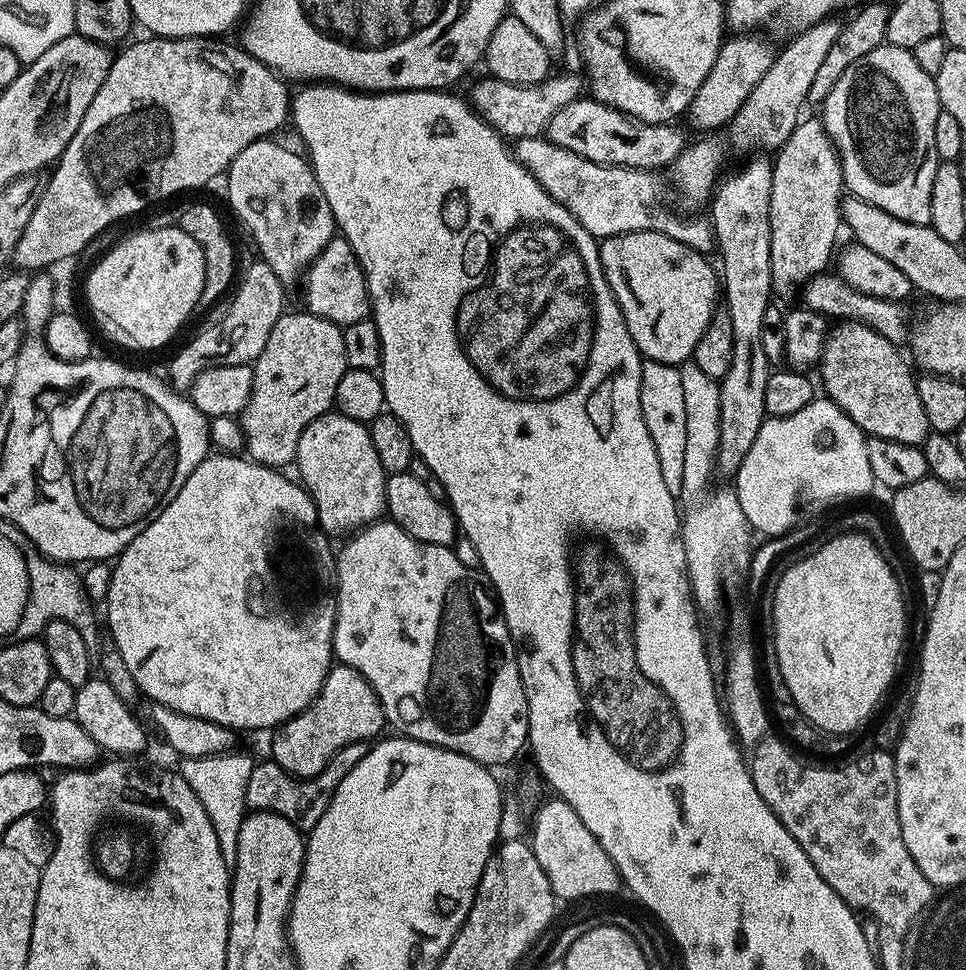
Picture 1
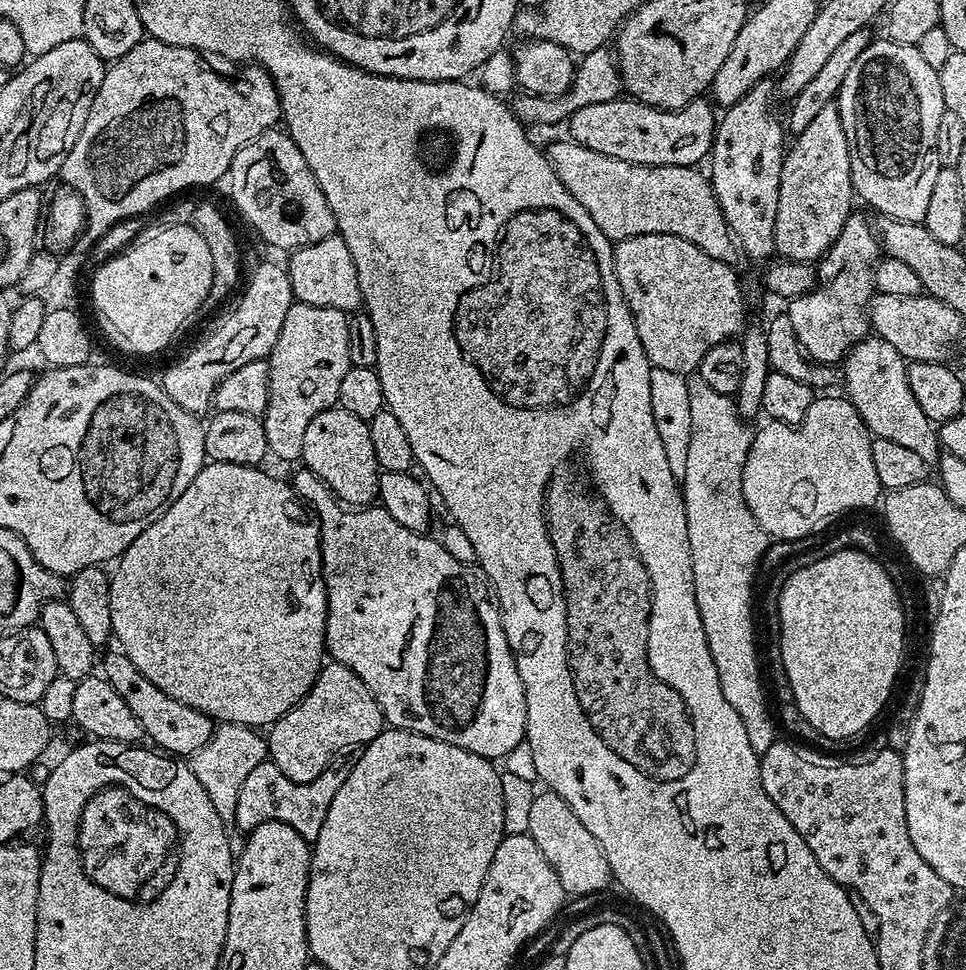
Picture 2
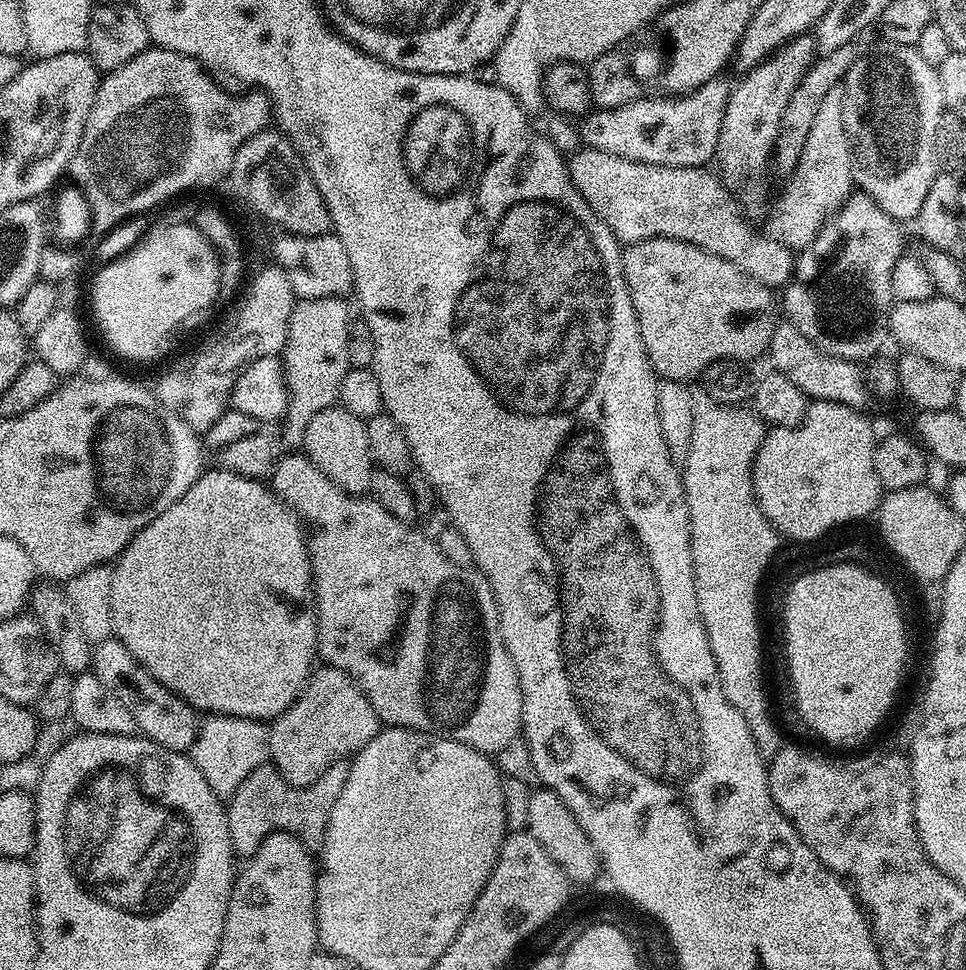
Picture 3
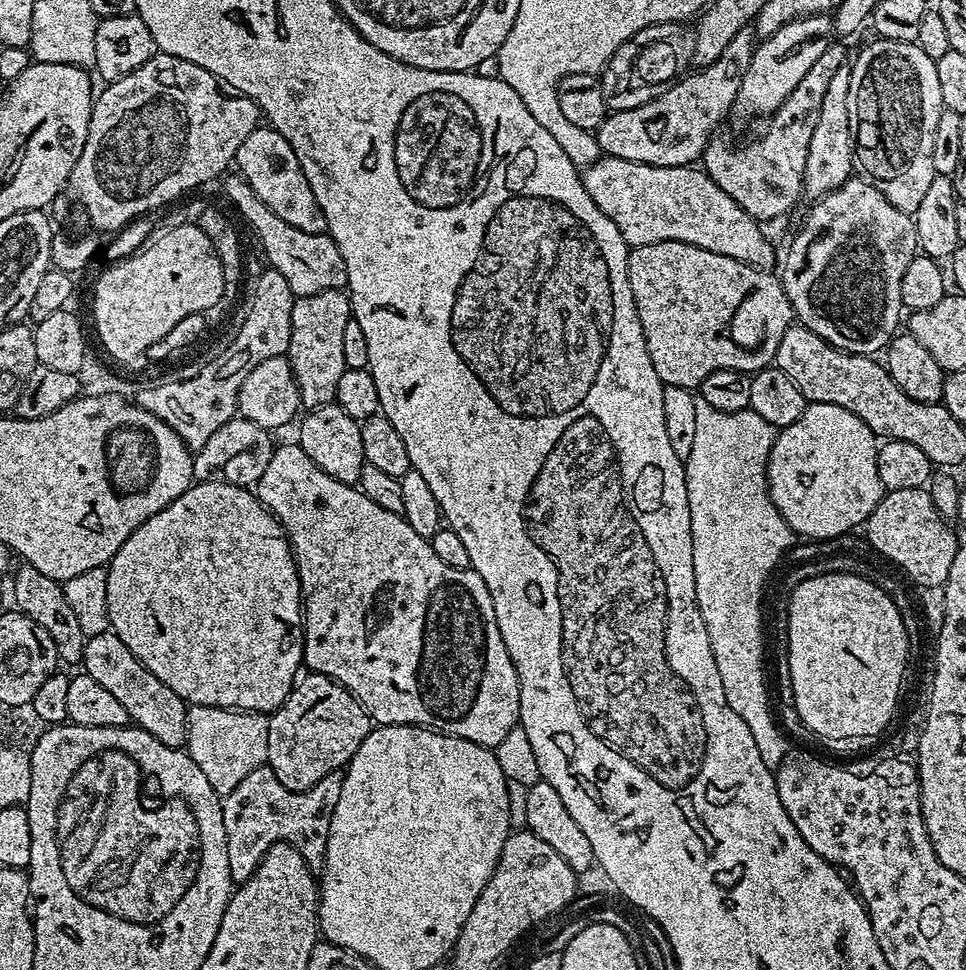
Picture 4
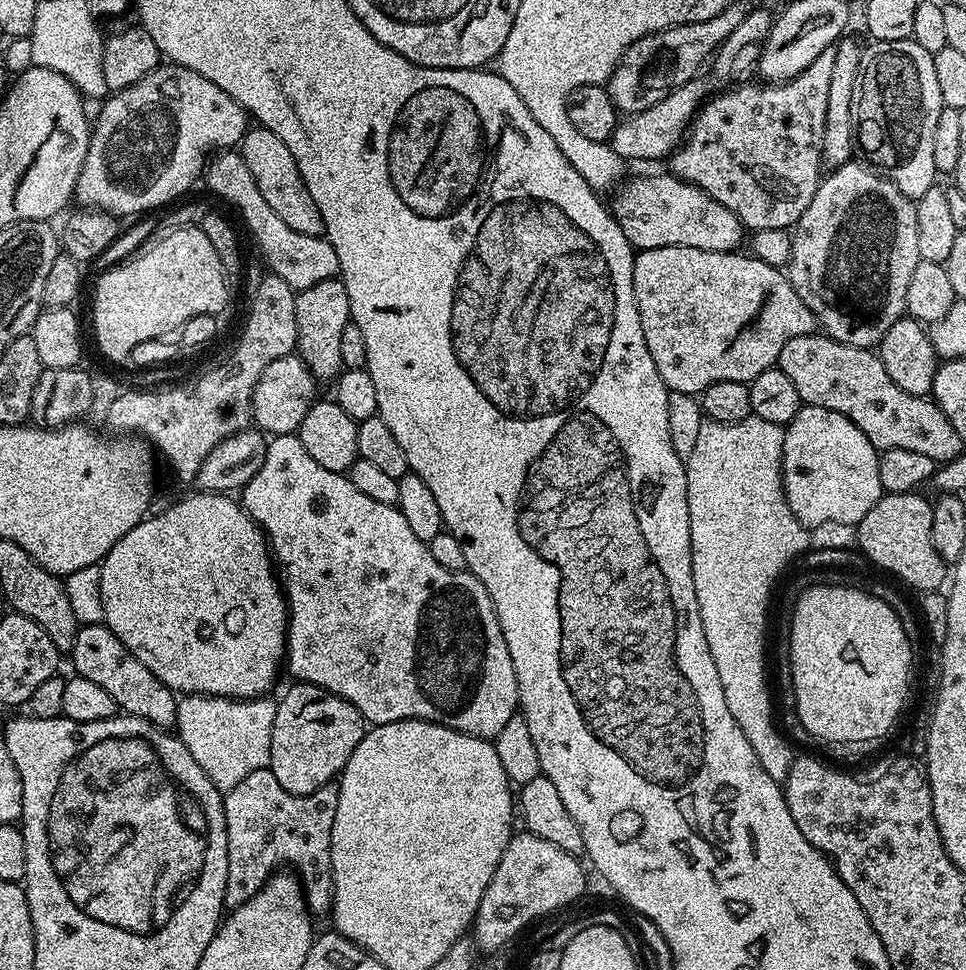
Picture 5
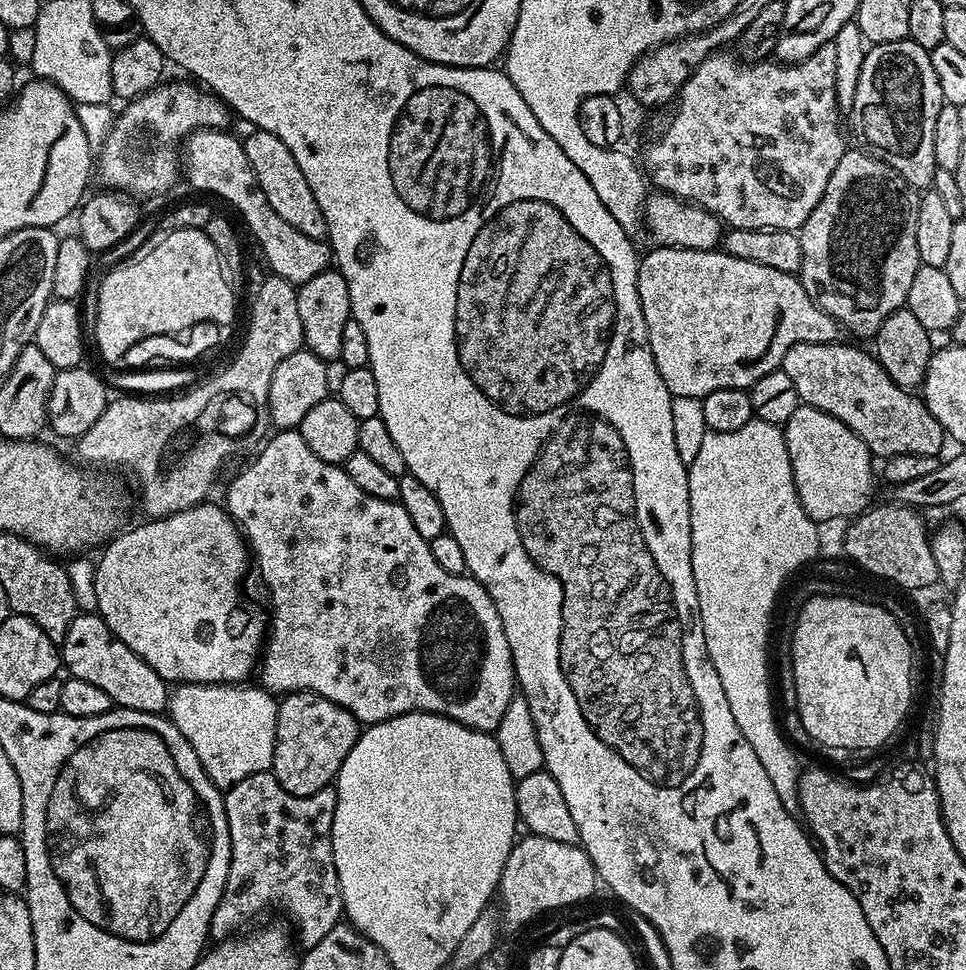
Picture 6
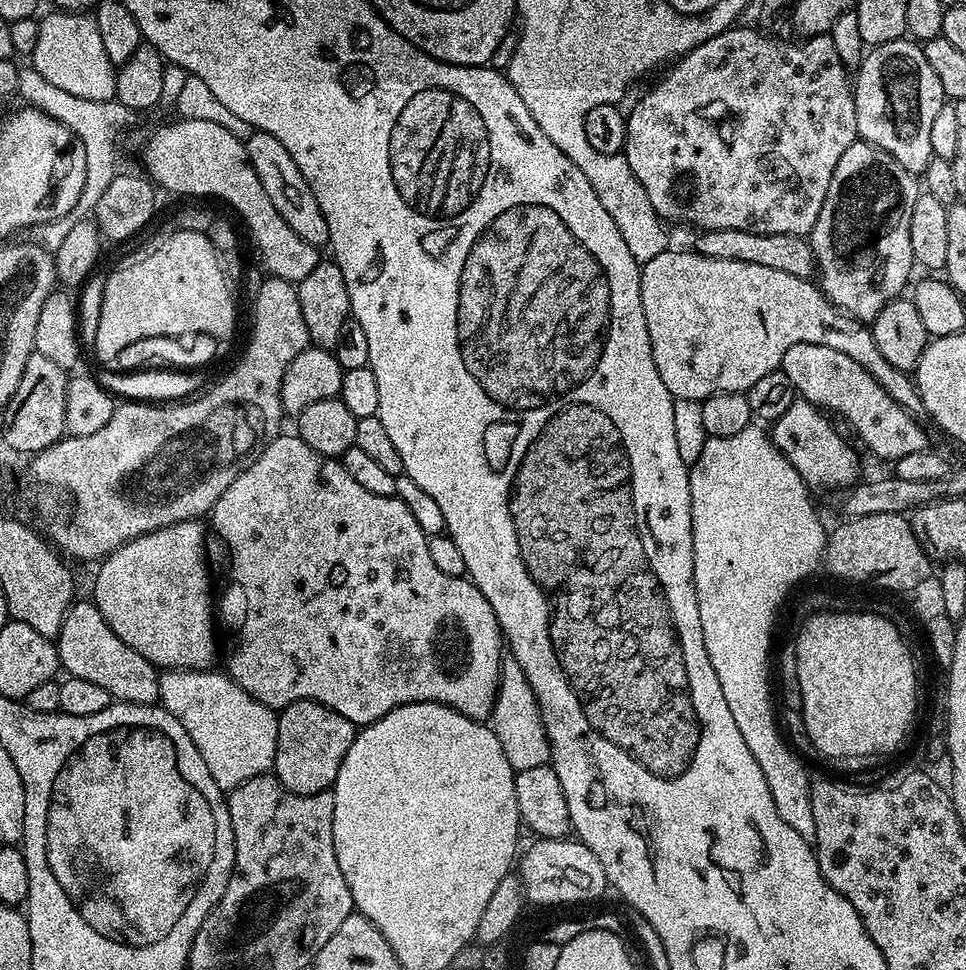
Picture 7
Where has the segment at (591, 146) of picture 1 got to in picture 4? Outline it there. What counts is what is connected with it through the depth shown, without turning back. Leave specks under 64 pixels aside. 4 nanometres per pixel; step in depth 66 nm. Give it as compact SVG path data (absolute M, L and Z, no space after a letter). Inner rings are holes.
M751 27L738 30L738 34L734 34L734 38L730 40L730 46L726 46L726 50L722 50L722 54L714 61L713 64L708 64L703 67L703 70L693 71L691 74L685 75L683 78L676 81L671 88L666 89L661 96L654 98L650 102L646 102L642 106L638 106L634 110L622 110L621 112L609 112L608 116L602 122L602 126L598 126L595 130L596 141L600 147L601 153L605 156L613 156L614 158L622 158L630 162L642 162L650 166L692 166L703 157L706 146L714 139L716 127L727 118L736 107L736 99L738 98L738 86L742 86L742 78L746 78L746 70L750 66L750 58L754 58L758 37Z

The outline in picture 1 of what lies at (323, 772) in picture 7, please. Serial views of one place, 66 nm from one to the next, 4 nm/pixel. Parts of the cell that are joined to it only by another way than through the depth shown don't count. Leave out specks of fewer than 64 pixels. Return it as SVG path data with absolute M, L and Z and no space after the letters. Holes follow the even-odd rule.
M336 662L328 669L316 697L300 713L275 729L270 756L292 776L316 776L335 752L347 744L379 737L383 728L386 728L384 707L368 679L349 664Z

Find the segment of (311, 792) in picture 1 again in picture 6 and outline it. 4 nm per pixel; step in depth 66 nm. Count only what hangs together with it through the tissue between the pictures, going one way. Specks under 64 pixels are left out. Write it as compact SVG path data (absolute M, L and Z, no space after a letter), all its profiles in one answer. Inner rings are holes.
M269 770L242 778L223 797L232 853L226 886L210 922L209 937L216 942L235 937L243 929L240 927L259 912L281 908L296 920L299 947L307 950L318 946L344 916L332 849L335 787L309 796L295 796L282 790L278 778Z

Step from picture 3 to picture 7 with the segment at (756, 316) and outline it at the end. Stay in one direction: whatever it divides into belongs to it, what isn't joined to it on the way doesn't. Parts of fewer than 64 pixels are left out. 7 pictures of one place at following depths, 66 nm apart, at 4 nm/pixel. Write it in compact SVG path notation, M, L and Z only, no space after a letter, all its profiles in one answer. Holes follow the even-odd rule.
M669 250L650 258L640 270L640 297L642 314L646 318L646 330L650 334L650 346L658 375L666 382L666 390L677 400L704 401L707 396L719 392L747 393L758 378L777 371L790 346L810 342L818 346L830 346L854 358L898 406L917 418L925 415L924 403L916 388L915 379L909 373L898 370L886 362L886 357L874 342L871 327L865 321L854 318L849 312L836 308L824 297L811 279L794 278L782 270L770 270L770 266L754 266L754 262L734 262L726 258L706 258L694 250L675 252Z

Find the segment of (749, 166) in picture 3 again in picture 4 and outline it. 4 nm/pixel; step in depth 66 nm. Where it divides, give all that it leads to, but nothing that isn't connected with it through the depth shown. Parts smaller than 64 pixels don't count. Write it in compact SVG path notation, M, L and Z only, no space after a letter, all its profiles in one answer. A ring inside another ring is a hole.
M821 14L791 20L782 26L782 30L757 43L754 58L750 58L750 66L746 70L746 78L742 78L742 86L738 86L735 115L740 115L744 120L752 120L755 116L771 117L782 106L782 102L794 94L794 86L806 78L810 66L822 58L833 36L833 17Z

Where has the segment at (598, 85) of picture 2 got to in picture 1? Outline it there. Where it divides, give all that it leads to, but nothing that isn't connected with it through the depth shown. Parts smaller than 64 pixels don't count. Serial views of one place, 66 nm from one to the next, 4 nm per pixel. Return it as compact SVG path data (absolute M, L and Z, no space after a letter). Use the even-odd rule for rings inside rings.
M568 70L565 76L556 75L549 75L541 84L515 84L495 78L480 80L473 86L470 100L480 115L502 136L513 141L539 136L547 129L554 114L558 114L562 106L570 106L570 102L581 99L583 92L580 91L586 88L585 81L580 81L572 70Z

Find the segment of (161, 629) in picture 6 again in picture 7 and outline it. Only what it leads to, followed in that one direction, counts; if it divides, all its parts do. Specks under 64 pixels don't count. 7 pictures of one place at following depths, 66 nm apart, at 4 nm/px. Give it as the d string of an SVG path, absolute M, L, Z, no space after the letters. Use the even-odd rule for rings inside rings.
M199 519L178 522L126 542L104 557L92 584L91 599L110 630L160 670L208 670L216 656L216 632L212 629L214 592L212 596L208 560L204 557L204 528L200 523Z

